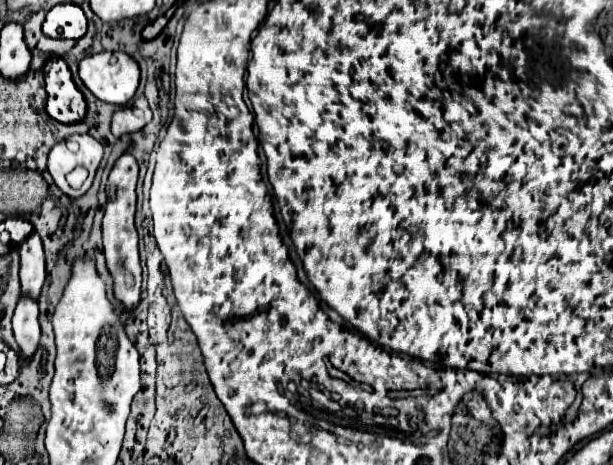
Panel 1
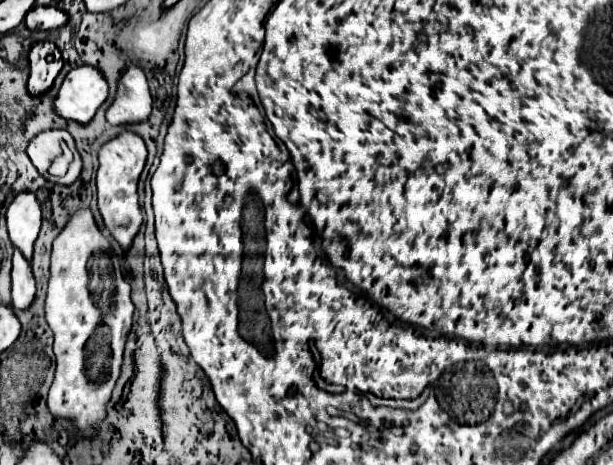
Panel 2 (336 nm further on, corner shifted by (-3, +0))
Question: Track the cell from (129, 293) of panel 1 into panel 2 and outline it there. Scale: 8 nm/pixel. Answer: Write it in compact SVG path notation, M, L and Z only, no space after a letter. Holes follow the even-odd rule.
M121 132L107 140L99 148L99 168L97 168L97 194L99 194L99 210L103 216L103 222L109 230L109 234L127 248L141 226L141 208L137 200L137 182L141 176L141 170L147 160L147 146L143 138L135 132Z

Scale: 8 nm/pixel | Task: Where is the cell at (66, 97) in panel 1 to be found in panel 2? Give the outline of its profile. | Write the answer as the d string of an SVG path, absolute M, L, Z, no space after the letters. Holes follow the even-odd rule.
M53 42L33 44L29 50L29 92L33 96L39 96L49 90L61 68L63 60Z

